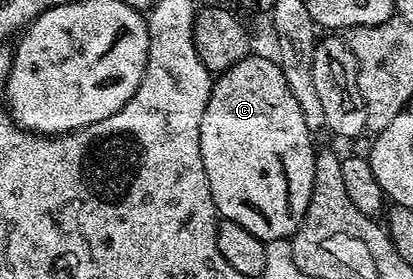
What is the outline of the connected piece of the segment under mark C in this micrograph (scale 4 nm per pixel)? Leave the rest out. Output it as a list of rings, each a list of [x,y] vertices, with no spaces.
[[[249,53],[229,71],[221,71],[215,76],[210,101],[202,113],[202,165],[206,169],[206,181],[210,185],[219,218],[242,225],[242,229],[254,233],[254,237],[258,237],[264,244],[279,239],[291,240],[306,213],[306,205],[310,205],[310,193],[314,185],[314,135],[308,130],[302,117],[301,100],[296,100],[291,86],[293,84],[282,73],[275,58],[263,59],[256,53]]]

